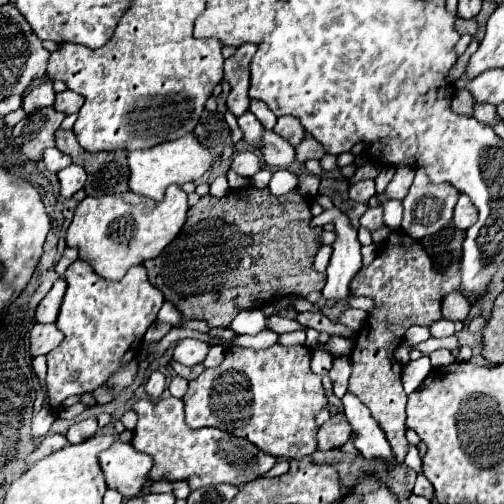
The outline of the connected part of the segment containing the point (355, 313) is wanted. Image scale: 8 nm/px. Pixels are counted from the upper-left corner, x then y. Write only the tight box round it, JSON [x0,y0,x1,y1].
[340,308,366,330]

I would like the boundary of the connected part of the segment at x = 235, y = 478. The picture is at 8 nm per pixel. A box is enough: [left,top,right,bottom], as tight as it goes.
[132,396,276,490]

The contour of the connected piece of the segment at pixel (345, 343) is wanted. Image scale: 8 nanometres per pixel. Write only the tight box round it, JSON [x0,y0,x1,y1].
[326,334,354,358]

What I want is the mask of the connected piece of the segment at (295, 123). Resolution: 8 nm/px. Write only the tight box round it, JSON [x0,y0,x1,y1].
[274,116,306,146]

